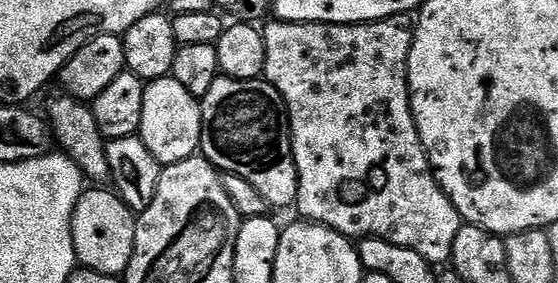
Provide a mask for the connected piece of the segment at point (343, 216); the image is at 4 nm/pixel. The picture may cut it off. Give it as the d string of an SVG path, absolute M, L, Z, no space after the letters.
M384 18L384 19L382 19L382 21L380 21L380 22L354 22L354 23L353 23L353 24L351 24L351 26L345 26L345 25L344 25L344 24L332 24L332 23L331 23L331 22L279 22L279 21L277 21L277 20L270 20L270 21L267 21L267 22L266 22L266 23L265 23L265 26L264 26L264 29L263 29L263 30L262 30L262 35L263 35L263 36L264 36L264 48L265 48L265 49L266 49L266 73L265 73L265 75L264 75L264 78L265 78L265 81L267 81L267 82L271 82L271 84L273 84L273 86L275 86L275 87L276 87L276 89L277 89L277 90L278 90L278 91L279 91L279 92L280 92L280 96L281 96L281 97L282 97L282 99L283 99L283 100L284 100L284 104L285 104L285 105L286 105L286 116L287 116L287 118L289 118L289 119L290 119L290 143L291 143L291 144L292 144L292 152L293 152L293 153L294 153L294 163L295 163L295 164L296 164L296 172L297 172L297 173L298 173L298 200L297 200L297 203L296 203L296 210L299 210L299 212L300 212L300 213L302 213L302 214L299 214L299 215L301 215L301 217L302 217L302 218L303 218L303 219L306 219L306 220L309 220L309 221L312 221L312 222L317 222L317 223L318 223L318 225L319 225L319 226L327 226L327 227L328 227L328 228L332 228L332 229L333 229L333 230L335 230L335 231L336 231L336 232L340 232L340 233L341 233L341 234L345 234L345 235L346 235L346 237L347 237L347 238L349 238L349 239L351 239L351 240L361 240L361 239L363 239L363 238L365 238L365 237L367 237L367 236L369 236L369 237L371 237L371 238L383 238L383 239L384 239L384 240L388 240L388 241L389 241L389 242L391 242L391 243L392 243L392 244L396 244L396 245L397 245L397 246L399 246L399 247L400 247L400 248L412 248L412 252L420 252L420 256L424 256L424 260L425 260L425 261L426 261L426 262L429 262L429 263L431 263L431 264L439 264L439 263L438 263L438 262L444 262L444 263L442 263L442 264L446 264L446 263L449 263L449 262L450 262L450 257L451 257L451 256L452 256L452 244L456 244L456 232L460 232L460 228L461 228L461 227L462 227L462 225L464 225L464 223L463 223L463 220L462 220L462 217L460 217L460 215L459 215L459 214L458 214L458 209L456 209L456 207L455 207L455 206L454 206L454 205L453 205L453 204L452 204L452 200L451 200L451 199L450 199L450 197L448 197L448 195L447 195L447 194L445 194L445 192L444 192L444 191L442 191L442 187L441 187L441 186L439 186L439 185L438 185L438 181L436 181L436 180L435 180L435 178L434 178L434 171L433 171L433 170L431 170L431 169L430 169L430 158L429 158L429 156L427 156L427 155L426 155L426 150L425 150L425 149L424 149L424 148L423 148L423 146L422 146L422 141L421 141L421 140L420 140L420 136L419 136L419 135L418 135L418 129L417 129L417 128L416 128L416 124L415 124L415 123L414 123L414 117L413 117L413 116L412 116L412 112L411 112L411 111L410 111L410 86L409 86L409 84L408 84L408 83L406 83L406 65L407 65L407 64L408 64L408 56L409 56L409 55L410 55L410 44L411 44L411 41L412 41L412 30L411 30L411 27L410 27L410 26L409 26L409 25L408 25L408 26L407 26L407 27L406 27L406 26L405 26L405 24L404 24L404 23L402 23L402 22L405 22L405 21L402 21L402 20L399 20L399 19L398 19L398 18Z

